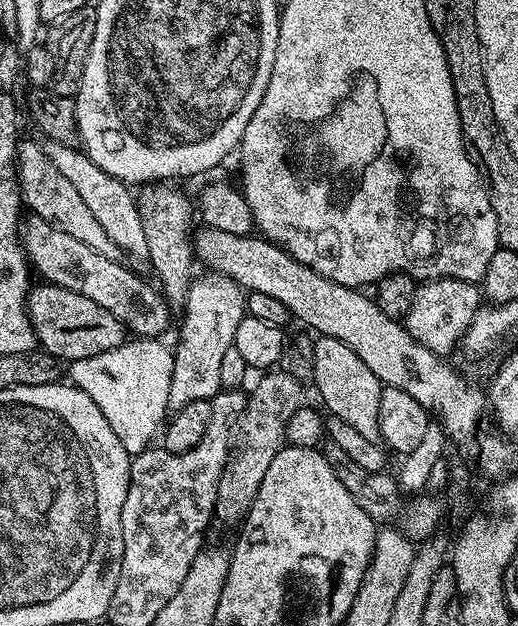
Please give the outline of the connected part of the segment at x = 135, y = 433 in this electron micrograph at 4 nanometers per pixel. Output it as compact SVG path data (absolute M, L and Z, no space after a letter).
M131 337L117 349L70 364L70 382L93 397L93 405L101 409L105 421L109 421L109 429L117 433L117 441L125 445L132 457L156 442L169 415L169 381L173 377L175 356L163 341L159 337Z

